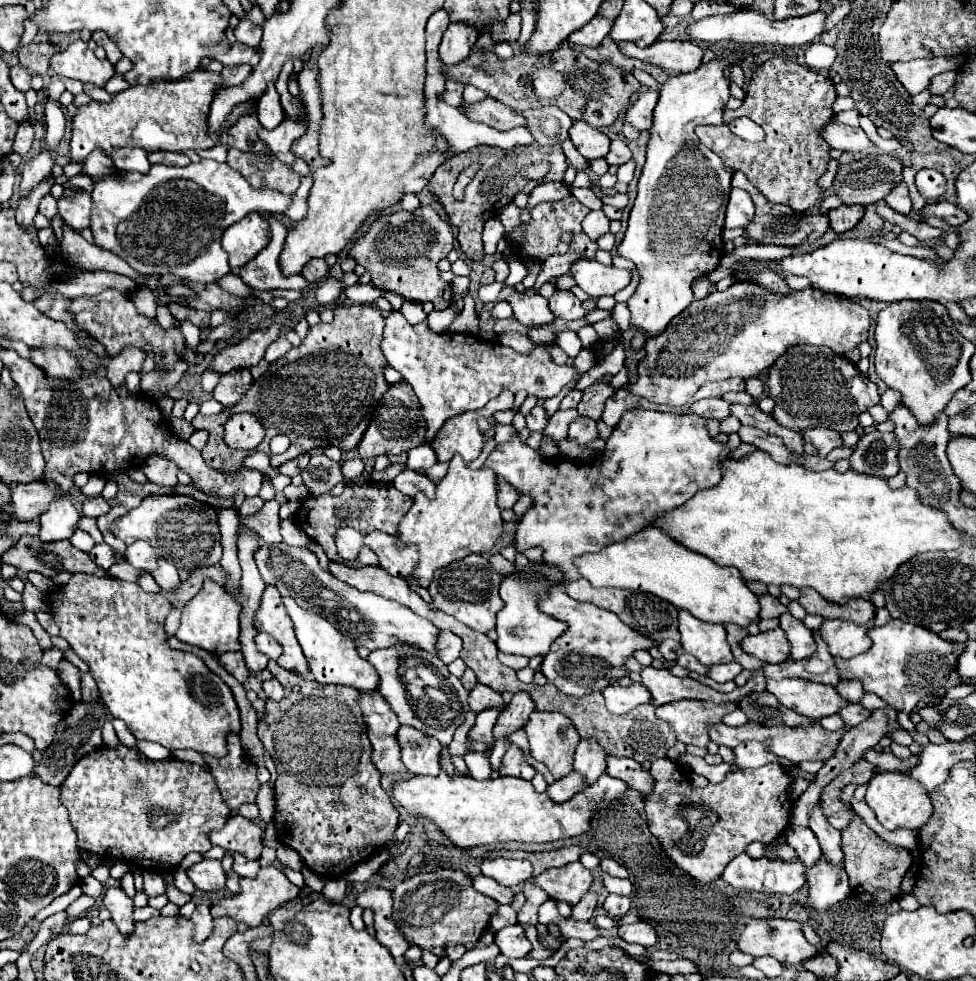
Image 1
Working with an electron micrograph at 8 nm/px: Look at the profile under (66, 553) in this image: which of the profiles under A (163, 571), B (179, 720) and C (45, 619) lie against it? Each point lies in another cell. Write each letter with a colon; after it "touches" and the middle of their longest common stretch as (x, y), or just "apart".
A: apart
B: touches (91, 574)
C: apart

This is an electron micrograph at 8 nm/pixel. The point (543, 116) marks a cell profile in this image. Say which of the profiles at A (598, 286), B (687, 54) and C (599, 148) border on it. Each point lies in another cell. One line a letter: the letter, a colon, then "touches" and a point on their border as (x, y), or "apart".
A: apart
B: apart
C: touches (569, 128)

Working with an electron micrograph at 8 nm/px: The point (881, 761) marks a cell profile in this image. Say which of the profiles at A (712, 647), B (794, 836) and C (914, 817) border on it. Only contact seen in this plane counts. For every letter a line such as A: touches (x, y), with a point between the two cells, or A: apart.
A: apart
B: apart
C: touches (893, 771)

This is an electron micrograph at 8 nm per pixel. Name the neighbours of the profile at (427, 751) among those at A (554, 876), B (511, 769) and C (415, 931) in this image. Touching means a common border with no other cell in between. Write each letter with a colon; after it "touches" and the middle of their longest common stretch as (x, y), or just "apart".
A: apart
B: apart
C: apart

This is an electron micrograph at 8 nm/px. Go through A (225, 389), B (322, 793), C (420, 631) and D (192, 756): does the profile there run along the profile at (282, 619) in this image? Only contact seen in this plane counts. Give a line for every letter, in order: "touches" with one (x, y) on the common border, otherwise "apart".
A: apart
B: touches (282, 666)
C: touches (275, 588)
D: apart

